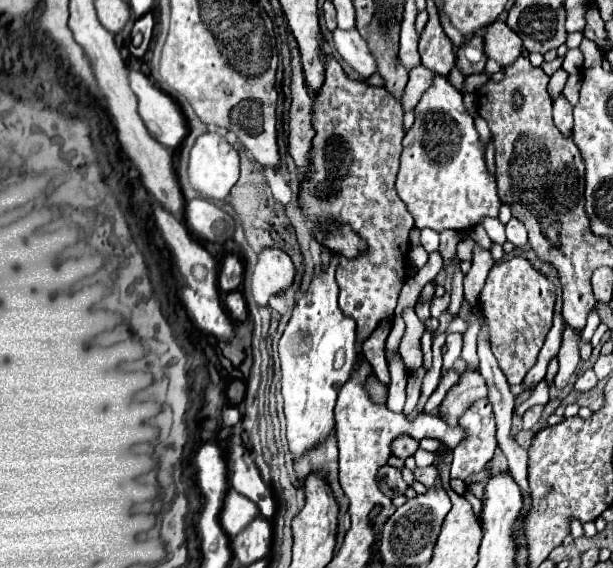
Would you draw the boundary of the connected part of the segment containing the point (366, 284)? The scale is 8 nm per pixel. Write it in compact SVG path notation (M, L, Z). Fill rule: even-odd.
M333 56L325 58L325 68L325 84L319 94L313 96L313 128L317 134L313 138L311 150L311 172L307 174L309 178L301 184L299 198L313 228L317 228L317 224L323 224L327 218L333 218L337 222L349 224L369 246L369 250L355 260L339 256L341 264L336 271L339 308L357 322L357 342L363 344L381 320L393 318L401 286L407 280L405 256L409 250L409 232L413 230L413 216L409 216L405 204L395 192L401 140L405 136L403 106L385 88L369 86L361 80L349 78Z

